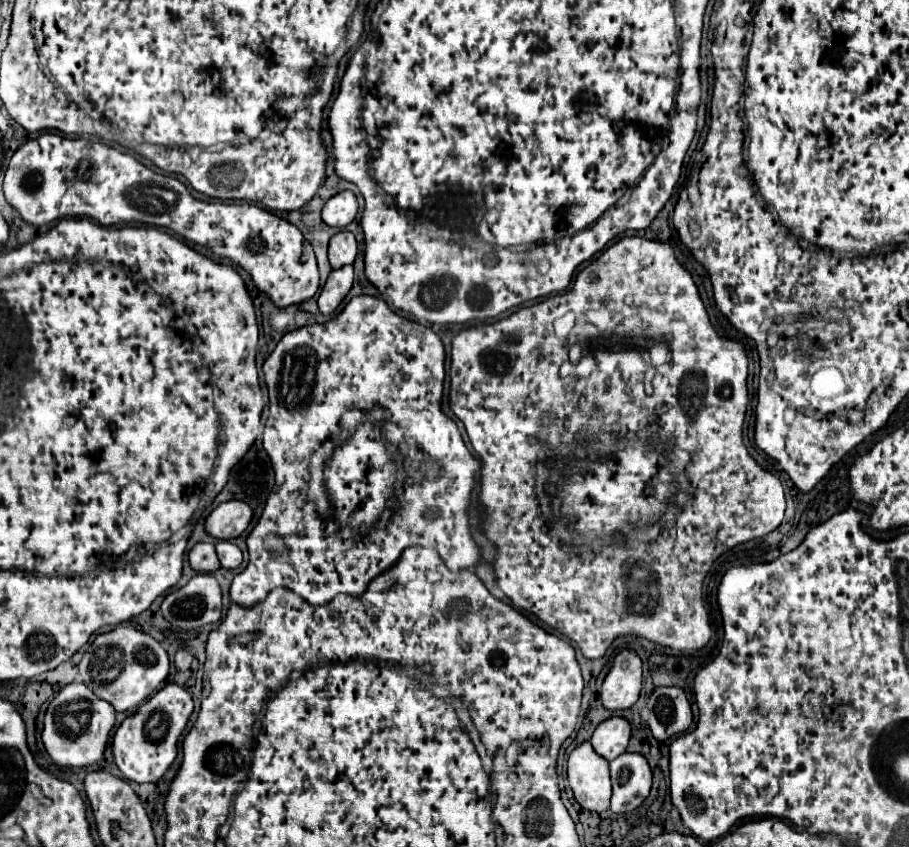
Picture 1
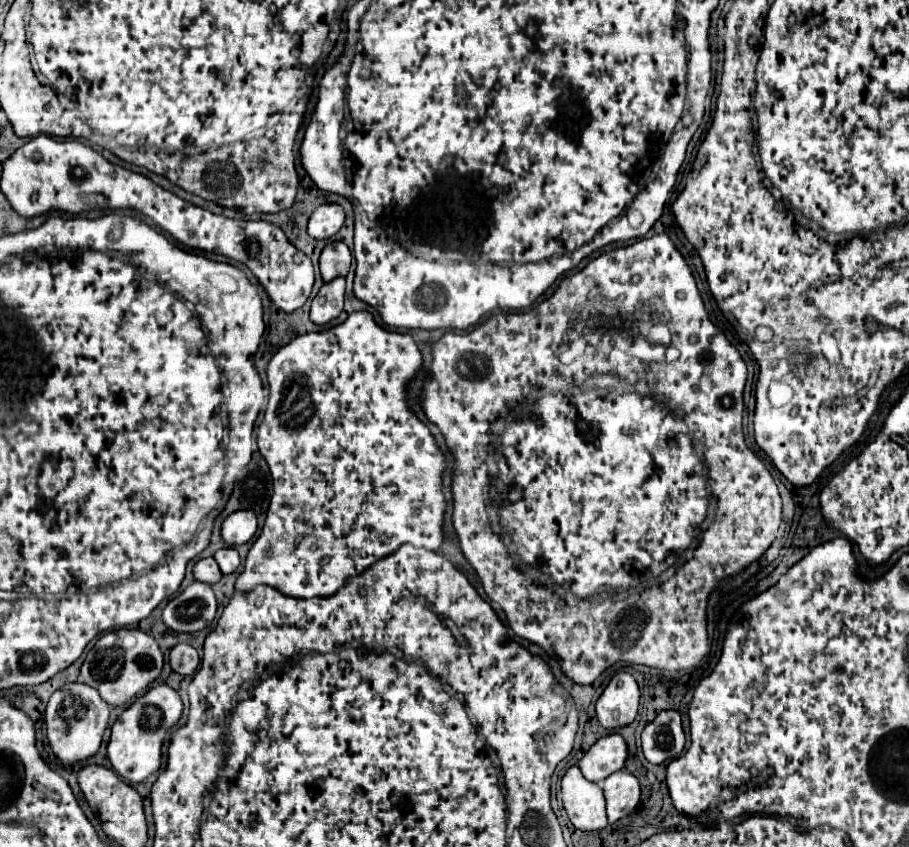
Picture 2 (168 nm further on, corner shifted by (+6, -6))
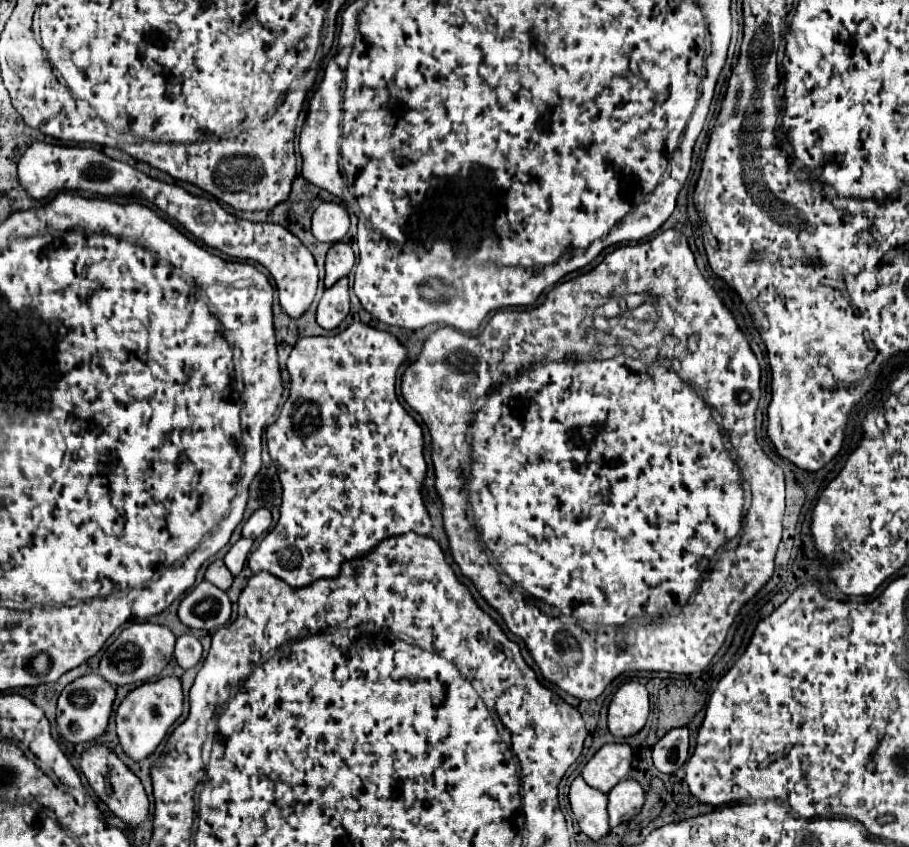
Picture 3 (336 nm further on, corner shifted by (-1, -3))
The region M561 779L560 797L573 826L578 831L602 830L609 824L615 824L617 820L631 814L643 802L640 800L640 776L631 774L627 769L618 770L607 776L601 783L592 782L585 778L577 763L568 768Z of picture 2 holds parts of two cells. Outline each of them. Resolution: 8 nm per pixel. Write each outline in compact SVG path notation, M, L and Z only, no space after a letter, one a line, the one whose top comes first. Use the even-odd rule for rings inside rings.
M577 763L561 779L560 797L573 826L578 831L597 831L609 825L604 790L585 778Z
M627 769L618 770L607 776L600 785L604 790L606 814L609 824L631 814L643 802L640 800L640 776L631 774Z

